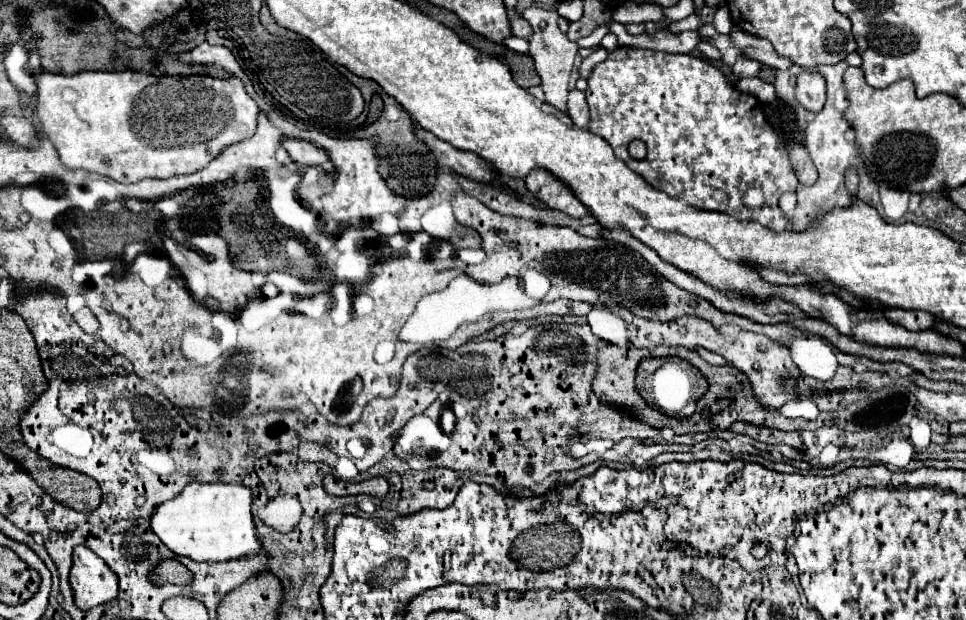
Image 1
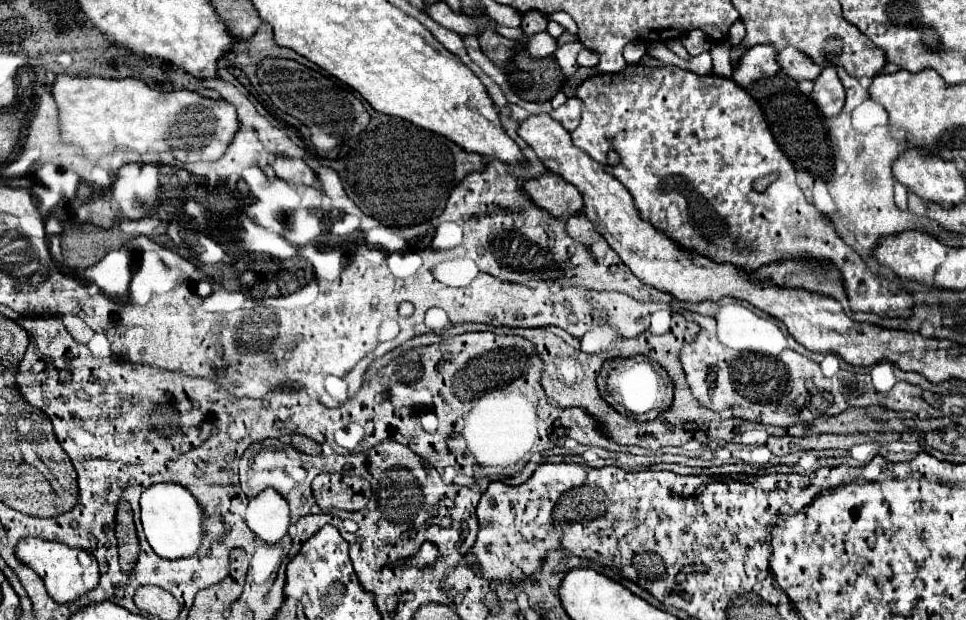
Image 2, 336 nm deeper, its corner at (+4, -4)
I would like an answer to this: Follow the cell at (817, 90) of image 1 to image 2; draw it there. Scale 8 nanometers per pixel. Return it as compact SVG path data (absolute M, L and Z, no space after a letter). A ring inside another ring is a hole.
M826 67L814 81L812 99L814 103L818 103L824 117L836 117L842 111L846 93L834 67Z

